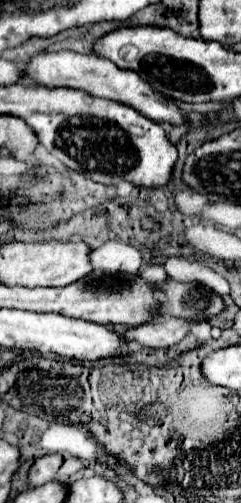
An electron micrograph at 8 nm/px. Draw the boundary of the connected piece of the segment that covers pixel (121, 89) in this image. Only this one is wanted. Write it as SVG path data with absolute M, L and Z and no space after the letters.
M43 52L37 58L33 58L27 64L27 74L35 74L39 84L55 88L55 86L65 86L65 88L77 88L83 90L91 96L105 98L105 100L115 100L121 104L127 104L141 112L143 116L151 118L153 122L167 122L169 126L181 126L185 124L185 116L179 110L179 106L167 98L165 94L153 90L135 70L125 70L113 64L111 60L105 60L101 56L85 56L77 52Z

